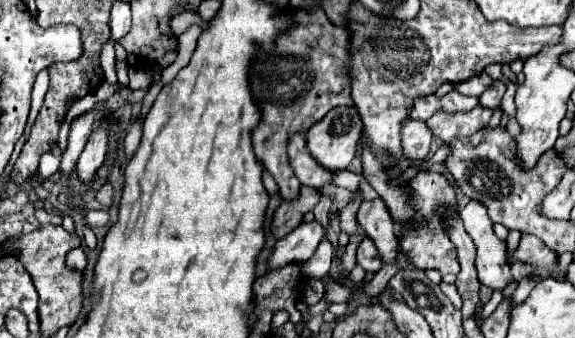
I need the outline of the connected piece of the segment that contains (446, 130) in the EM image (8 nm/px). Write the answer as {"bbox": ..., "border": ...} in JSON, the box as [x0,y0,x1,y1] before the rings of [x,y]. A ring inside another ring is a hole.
{"bbox":[426,106,494,142],"border":[[[476,106],[472,112],[462,112],[452,116],[436,112],[436,116],[432,116],[432,120],[428,120],[426,124],[432,128],[434,136],[442,138],[444,142],[454,142],[456,138],[468,138],[474,132],[486,128],[492,114],[494,110],[484,106]]]}

